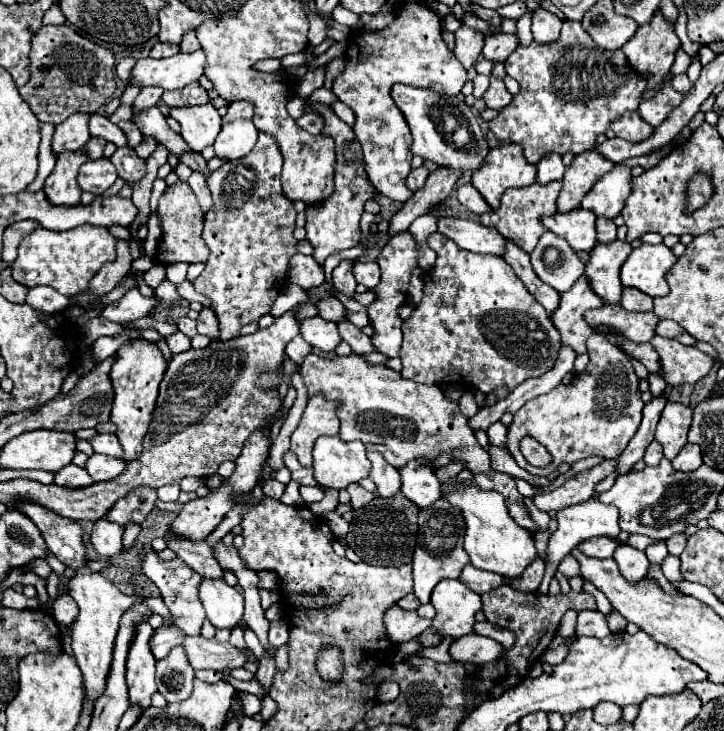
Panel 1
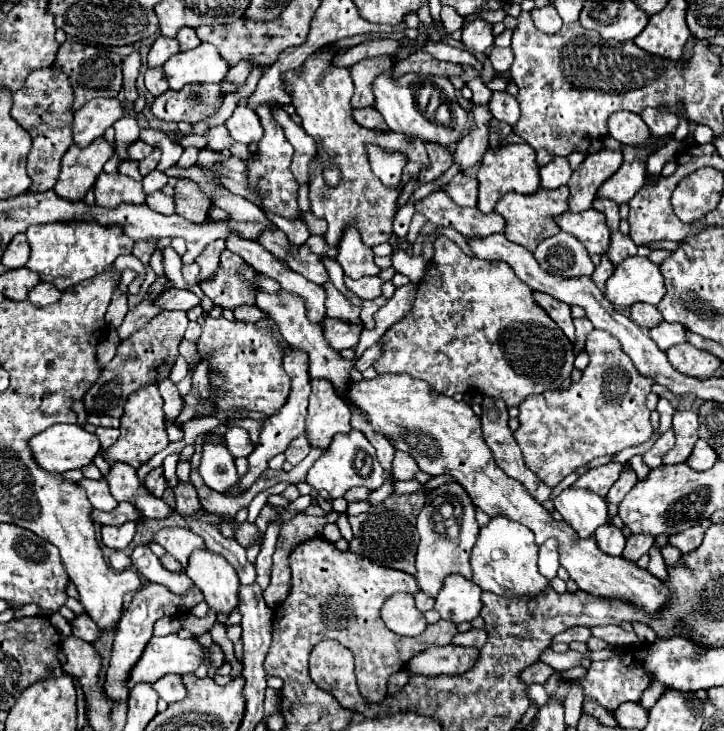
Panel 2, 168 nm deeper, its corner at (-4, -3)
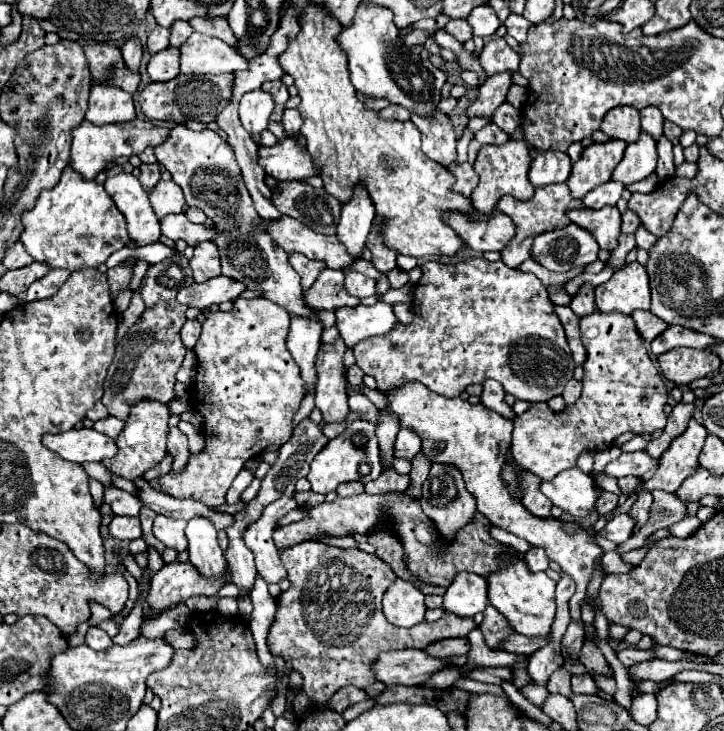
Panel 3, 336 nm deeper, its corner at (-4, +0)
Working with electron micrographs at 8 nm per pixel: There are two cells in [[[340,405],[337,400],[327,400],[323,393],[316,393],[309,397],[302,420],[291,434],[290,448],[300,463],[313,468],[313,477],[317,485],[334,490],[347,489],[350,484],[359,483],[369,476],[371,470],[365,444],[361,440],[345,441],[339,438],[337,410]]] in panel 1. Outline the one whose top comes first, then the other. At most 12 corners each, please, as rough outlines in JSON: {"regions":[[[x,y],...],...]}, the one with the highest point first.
{"regions":[[[308,398],[290,448],[312,467],[319,436],[339,435],[337,400]],[[319,436],[317,485],[347,489],[370,474],[365,444]]]}

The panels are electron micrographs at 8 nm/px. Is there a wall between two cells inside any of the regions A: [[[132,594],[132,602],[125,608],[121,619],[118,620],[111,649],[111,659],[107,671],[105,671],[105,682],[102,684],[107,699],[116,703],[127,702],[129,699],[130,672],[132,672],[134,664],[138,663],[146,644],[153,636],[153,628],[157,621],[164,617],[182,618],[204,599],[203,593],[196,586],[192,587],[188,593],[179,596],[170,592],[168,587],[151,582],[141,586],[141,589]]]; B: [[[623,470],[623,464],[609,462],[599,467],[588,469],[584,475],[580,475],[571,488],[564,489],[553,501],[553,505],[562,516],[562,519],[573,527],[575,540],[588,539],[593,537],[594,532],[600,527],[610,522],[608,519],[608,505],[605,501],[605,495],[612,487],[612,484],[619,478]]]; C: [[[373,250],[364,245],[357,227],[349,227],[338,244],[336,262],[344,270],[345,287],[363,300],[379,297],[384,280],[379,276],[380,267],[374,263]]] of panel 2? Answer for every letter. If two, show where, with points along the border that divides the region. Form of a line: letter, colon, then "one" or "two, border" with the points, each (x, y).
A: one
B: two, border (571, 488), (585, 488), (604, 498)
C: two, border (378, 275), (363, 274), (358, 278), (345, 276)

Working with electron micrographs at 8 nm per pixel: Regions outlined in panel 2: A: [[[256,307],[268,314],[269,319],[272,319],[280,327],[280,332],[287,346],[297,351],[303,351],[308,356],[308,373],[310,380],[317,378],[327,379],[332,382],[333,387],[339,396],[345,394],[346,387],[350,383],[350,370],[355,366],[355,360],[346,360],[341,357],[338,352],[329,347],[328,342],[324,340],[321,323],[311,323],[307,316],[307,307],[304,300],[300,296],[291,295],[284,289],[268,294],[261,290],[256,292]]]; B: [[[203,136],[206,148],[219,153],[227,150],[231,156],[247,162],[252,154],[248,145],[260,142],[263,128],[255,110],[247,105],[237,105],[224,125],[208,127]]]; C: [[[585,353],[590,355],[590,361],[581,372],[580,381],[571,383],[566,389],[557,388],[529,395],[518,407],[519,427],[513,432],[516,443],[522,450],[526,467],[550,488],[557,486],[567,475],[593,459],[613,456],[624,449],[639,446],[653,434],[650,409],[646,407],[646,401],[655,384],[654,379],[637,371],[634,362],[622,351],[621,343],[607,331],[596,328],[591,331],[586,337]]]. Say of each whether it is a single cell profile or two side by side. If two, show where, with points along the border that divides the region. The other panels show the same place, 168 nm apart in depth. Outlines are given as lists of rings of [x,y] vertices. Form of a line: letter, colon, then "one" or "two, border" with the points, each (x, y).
A: one
B: two, border (224, 124), (227, 132), (233, 138), (247, 146)
C: one

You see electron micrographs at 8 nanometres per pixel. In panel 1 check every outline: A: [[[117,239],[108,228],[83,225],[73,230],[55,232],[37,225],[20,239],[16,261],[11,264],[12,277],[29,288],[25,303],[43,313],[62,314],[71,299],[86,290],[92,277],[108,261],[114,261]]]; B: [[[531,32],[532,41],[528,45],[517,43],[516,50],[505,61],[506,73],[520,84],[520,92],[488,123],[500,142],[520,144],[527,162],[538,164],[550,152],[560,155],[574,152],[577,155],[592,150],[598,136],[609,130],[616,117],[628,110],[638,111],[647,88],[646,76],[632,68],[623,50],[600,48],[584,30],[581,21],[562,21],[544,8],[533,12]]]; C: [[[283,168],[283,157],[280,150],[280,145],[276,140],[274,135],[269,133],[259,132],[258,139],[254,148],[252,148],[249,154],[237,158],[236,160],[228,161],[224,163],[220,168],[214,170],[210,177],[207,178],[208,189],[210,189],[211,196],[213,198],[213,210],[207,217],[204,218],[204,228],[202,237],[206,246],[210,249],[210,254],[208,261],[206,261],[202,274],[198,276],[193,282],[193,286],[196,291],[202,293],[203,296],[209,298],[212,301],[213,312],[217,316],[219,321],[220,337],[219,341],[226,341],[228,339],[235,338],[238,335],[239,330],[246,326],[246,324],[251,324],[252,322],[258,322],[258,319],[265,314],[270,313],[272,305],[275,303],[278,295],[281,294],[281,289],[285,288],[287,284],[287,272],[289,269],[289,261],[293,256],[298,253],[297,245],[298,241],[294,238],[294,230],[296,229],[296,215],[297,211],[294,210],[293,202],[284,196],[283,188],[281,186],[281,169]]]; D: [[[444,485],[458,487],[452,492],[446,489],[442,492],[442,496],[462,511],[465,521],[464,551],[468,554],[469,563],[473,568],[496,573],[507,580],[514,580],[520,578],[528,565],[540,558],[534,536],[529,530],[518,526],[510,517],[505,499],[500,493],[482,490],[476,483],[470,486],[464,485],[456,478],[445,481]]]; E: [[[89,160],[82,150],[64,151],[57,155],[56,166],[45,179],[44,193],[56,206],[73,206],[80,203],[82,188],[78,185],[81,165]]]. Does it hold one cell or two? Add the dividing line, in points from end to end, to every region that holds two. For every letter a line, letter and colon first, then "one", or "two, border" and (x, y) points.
A: two, border (29, 289), (35, 285), (45, 284), (71, 298)
B: two, border (563, 21), (559, 35), (555, 39), (545, 43), (535, 38), (533, 39)
C: one
D: one
E: one

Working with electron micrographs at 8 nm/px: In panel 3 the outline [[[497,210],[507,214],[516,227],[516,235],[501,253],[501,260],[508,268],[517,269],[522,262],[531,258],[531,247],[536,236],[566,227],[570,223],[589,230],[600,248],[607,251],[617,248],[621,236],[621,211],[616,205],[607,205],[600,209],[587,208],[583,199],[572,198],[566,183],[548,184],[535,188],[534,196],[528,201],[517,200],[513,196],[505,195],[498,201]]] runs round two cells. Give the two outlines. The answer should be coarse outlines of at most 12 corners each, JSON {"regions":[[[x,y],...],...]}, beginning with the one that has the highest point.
{"regions":[[[566,183],[535,188],[531,200],[505,195],[497,210],[516,227],[501,260],[517,269],[536,236],[571,223],[585,207]],[[616,205],[573,209],[571,223],[589,230],[600,248],[617,248],[621,211]]]}

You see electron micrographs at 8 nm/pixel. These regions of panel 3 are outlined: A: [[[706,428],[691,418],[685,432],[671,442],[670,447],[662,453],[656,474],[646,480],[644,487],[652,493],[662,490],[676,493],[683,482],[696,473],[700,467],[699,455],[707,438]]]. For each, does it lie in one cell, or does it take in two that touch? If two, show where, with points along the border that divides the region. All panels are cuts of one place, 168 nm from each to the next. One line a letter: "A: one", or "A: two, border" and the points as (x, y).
A: one

